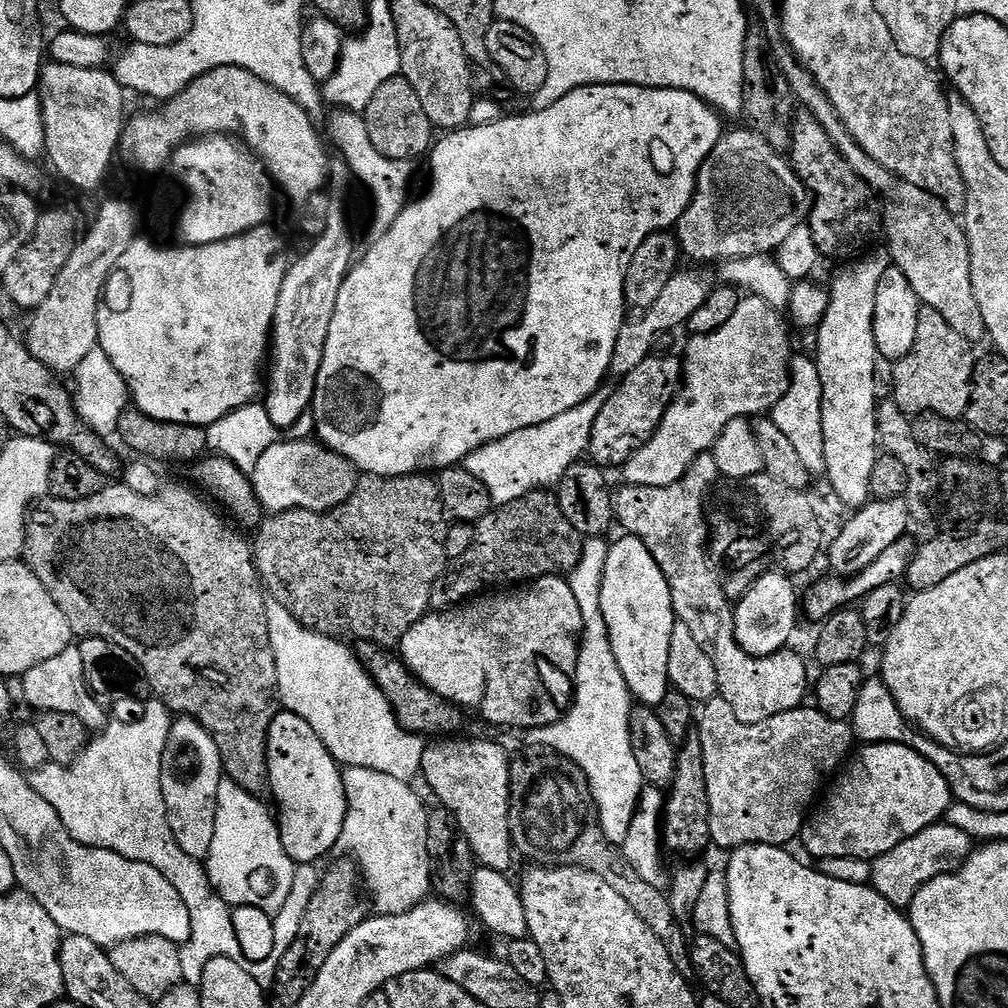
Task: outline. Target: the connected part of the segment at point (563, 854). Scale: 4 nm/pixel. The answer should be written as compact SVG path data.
M548 754L545 760L520 760L511 765L512 783L524 789L513 791L510 798L510 830L512 831L512 843L517 849L520 848L532 859L532 862L539 862L544 866L559 866L561 868L585 868L598 878L602 878L626 902L634 909L634 914L658 934L658 938L666 946L674 966L685 978L693 975L692 971L692 949L689 937L684 937L684 928L680 925L680 920L676 917L676 912L672 909L672 904L667 900L665 889L650 886L650 882L642 882L638 878L638 870L634 870L628 865L623 855L609 842L606 834L600 825L600 815L596 809L596 803L592 797L592 791L588 785L586 774L580 766L572 760L567 760L559 754Z

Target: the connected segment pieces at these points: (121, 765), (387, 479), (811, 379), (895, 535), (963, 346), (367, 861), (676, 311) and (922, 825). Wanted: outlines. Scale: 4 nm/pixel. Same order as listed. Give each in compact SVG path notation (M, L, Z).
M155 698L147 701L148 709L141 720L133 724L109 723L99 733L97 738L89 739L88 748L79 756L75 764L53 764L42 766L31 773L30 783L32 789L54 810L58 810L58 818L62 818L62 826L77 840L91 848L105 848L114 854L122 854L122 858L130 858L138 862L146 862L146 866L154 866L158 874L162 874L182 894L182 902L186 902L186 910L190 910L190 926L192 927L192 940L196 944L196 964L185 962L182 966L183 983L199 986L206 966L214 958L225 956L231 960L240 960L240 947L238 938L234 938L234 922L232 921L232 908L226 901L212 889L208 877L207 867L201 861L190 858L178 846L174 834L170 830L170 822L166 814L166 802L162 798L162 754L166 750L168 735L172 729L173 717L166 705Z
M423 473L410 476L369 476L364 474L357 479L352 497L346 502L342 502L338 507L331 508L328 512L311 512L295 508L289 512L277 512L269 515L255 529L254 559L261 577L268 578L268 575L272 575L273 586L278 591L284 592L280 593L284 603L288 605L294 618L302 627L309 628L312 632L321 632L324 636L337 638L353 636L356 642L367 642L377 646L396 646L406 634L406 630L410 630L410 626L414 626L421 617L427 615L431 607L432 588L449 567L450 561L446 554L446 534L449 527L450 524L442 506L440 486L433 477Z
M795 355L791 364L791 382L786 394L772 407L772 421L790 438L806 466L809 477L823 477L826 466L826 442L822 434L822 380L813 357Z
M902 498L898 500L873 499L864 507L855 509L851 515L852 517L845 522L844 529L833 540L831 537L830 547L826 552L826 560L828 556L828 564L834 570L832 572L841 578L849 578L866 570L888 546L905 536L909 531L908 524L910 525L908 504Z
M921 307L918 314L918 331L914 334L914 346L910 354L895 361L891 399L910 418L924 412L942 414L942 418L961 419L970 406L972 375L976 369L977 353L972 353L973 345L938 310Z
M344 768L344 793L348 809L346 822L342 826L342 834L338 838L335 851L351 858L360 870L363 883L366 885L370 904L379 915L393 916L402 914L414 906L424 903L433 891L433 866L426 850L426 830L428 829L429 809L424 808L413 785L406 780L390 778L382 770L366 770L365 768Z
M677 271L675 276L666 282L666 287L662 289L662 298L654 302L654 306L643 309L637 320L625 319L622 330L618 330L618 342L614 342L614 358L610 369L611 375L616 378L623 378L630 374L630 370L635 370L639 364L646 362L646 358L653 355L656 344L656 336L663 332L672 332L675 328L683 329L687 325L690 314L706 302L710 291L710 284L707 284L696 272Z
M886 743L864 744L861 749L831 781L832 789L830 784L818 807L809 815L804 825L804 848L810 855L816 856L817 861L826 858L858 858L871 862L877 856L894 850L898 842L926 830L932 824L941 823L947 817L949 806L954 802L952 787L946 782L946 778L942 778L942 774L931 762L922 758L922 754L912 748L904 744Z

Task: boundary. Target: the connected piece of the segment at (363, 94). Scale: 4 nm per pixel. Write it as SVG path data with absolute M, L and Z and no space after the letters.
M391 10L385 11L384 16L372 14L369 15L363 31L359 34L349 35L345 39L340 61L334 74L330 79L323 81L322 99L325 105L331 106L333 109L363 114L366 106L370 106L370 98L374 98L378 86L382 86L382 82L398 75L401 73L394 14Z

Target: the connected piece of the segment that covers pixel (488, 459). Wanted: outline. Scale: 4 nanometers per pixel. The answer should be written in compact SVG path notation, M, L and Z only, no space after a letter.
M602 386L586 402L558 414L548 422L515 431L506 438L484 444L467 457L464 466L486 486L493 505L497 507L516 501L530 492L555 487L574 461L587 453L594 421L613 394L614 387Z

